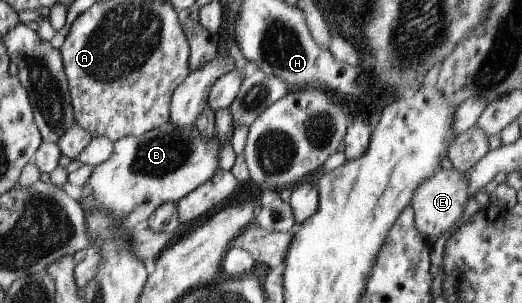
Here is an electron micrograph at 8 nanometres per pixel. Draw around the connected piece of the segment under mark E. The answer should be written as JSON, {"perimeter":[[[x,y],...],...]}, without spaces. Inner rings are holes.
{"perimeter":[[[440,167],[432,177],[422,181],[422,185],[418,185],[410,203],[415,213],[418,233],[427,242],[431,244],[435,242],[438,237],[461,219],[471,195],[469,185],[470,181],[468,181],[466,173],[458,169],[446,169],[443,167]]]}

